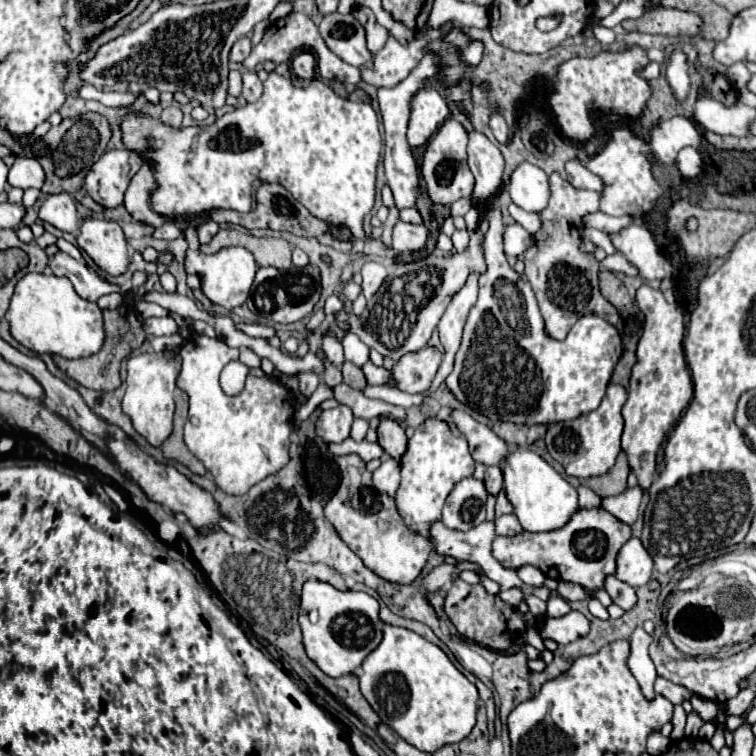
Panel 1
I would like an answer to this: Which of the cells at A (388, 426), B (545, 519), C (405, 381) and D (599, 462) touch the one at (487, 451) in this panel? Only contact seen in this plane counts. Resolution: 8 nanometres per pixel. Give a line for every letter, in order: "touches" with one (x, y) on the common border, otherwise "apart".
A: apart
B: touches (505, 456)
C: apart
D: apart

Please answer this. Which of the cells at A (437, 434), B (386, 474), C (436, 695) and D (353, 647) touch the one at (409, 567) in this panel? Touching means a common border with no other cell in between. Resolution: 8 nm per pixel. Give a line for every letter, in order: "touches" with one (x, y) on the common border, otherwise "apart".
A: touches (405, 523)
B: touches (378, 489)
C: apart
D: apart

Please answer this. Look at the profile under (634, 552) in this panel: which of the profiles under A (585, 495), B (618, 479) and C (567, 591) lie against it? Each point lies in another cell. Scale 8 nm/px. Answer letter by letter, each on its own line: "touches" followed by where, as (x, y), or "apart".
A: apart
B: apart
C: apart

